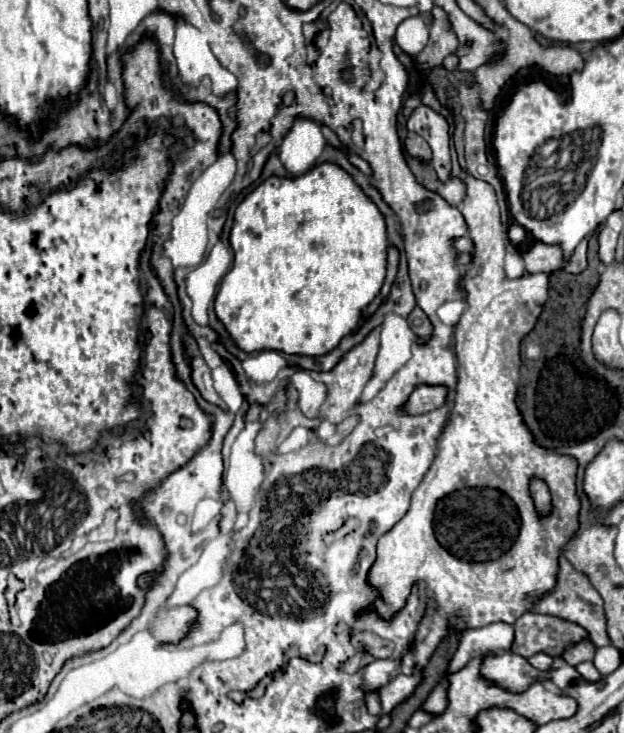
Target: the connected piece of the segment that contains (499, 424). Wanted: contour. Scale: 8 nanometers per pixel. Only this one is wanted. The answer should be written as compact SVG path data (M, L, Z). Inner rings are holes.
M458 164L452 166L452 176L458 176L462 182L466 182L466 198L460 204L460 212L466 220L468 236L474 244L470 254L472 266L468 266L462 278L468 310L462 314L454 330L454 348L460 362L456 406L452 410L452 420L438 440L436 460L426 472L422 484L412 494L410 510L390 532L386 532L378 540L376 562L368 572L368 584L378 590L378 598L374 600L372 608L382 620L390 620L406 606L406 600L416 584L422 590L430 592L430 602L434 604L434 608L438 608L438 624L432 628L428 640L416 642L412 650L414 670L426 666L430 654L450 630L462 632L466 628L482 628L492 622L514 624L524 612L528 612L528 604L532 604L536 596L550 592L556 584L558 556L562 552L562 546L576 534L580 510L574 482L576 460L572 456L552 454L550 450L538 446L516 408L516 386L520 378L520 342L534 328L546 304L548 274L526 276L524 282L516 282L506 276L506 234L504 226L500 224L500 210L492 186L472 178L468 172L462 172ZM532 478L544 480L552 494L552 508L544 516L538 514L530 496ZM514 512L518 512L518 522L506 524L506 520L514 520Z

